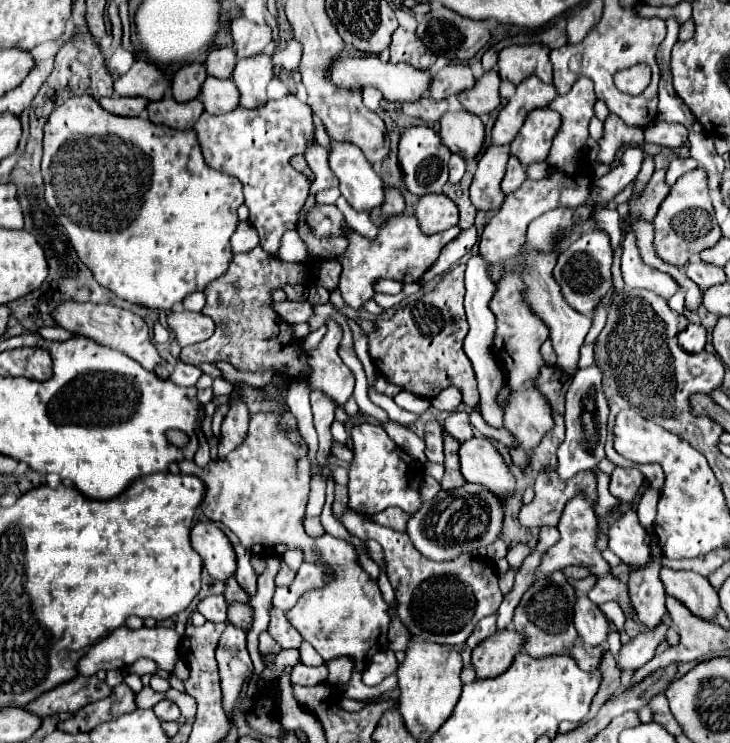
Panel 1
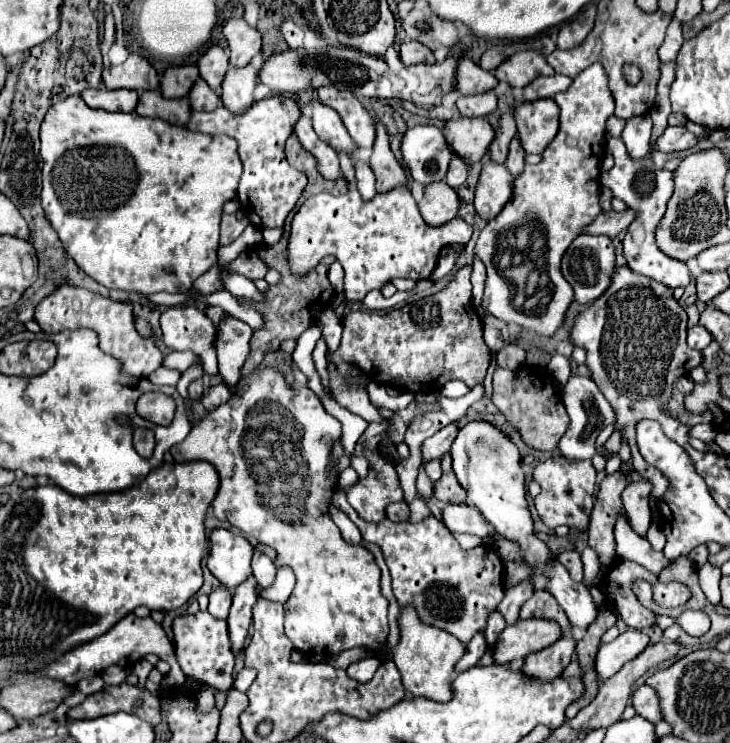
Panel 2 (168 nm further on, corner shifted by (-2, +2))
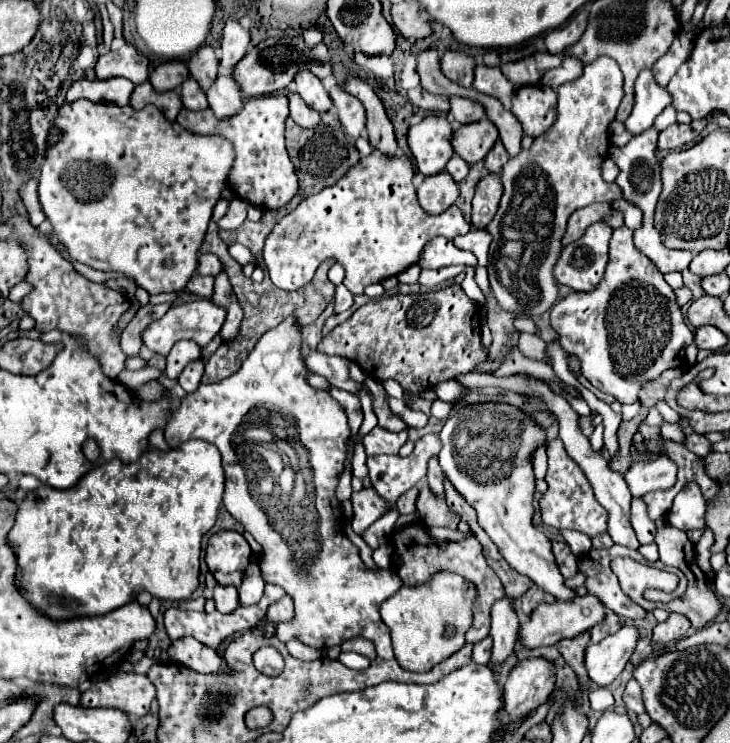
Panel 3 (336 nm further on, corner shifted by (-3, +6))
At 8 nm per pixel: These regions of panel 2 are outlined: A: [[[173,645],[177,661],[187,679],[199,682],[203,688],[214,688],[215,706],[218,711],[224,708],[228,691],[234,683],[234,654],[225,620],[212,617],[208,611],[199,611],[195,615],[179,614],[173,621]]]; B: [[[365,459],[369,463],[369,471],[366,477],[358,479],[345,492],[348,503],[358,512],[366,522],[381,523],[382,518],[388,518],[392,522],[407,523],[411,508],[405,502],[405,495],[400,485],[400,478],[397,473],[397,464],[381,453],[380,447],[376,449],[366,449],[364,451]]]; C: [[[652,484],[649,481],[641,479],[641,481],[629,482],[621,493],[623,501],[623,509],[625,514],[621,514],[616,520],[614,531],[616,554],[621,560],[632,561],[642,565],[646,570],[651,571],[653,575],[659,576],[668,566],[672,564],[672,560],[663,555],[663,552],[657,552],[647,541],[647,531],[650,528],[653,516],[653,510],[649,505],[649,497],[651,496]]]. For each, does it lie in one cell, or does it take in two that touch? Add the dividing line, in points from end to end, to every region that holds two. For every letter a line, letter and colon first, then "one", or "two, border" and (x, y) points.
A: one
B: two, border (404, 502), (390, 502), (384, 509), (384, 516)
C: two, border (625, 514), (625, 519), (629, 526), (645, 538)

